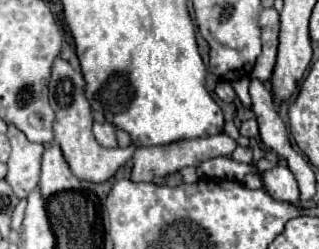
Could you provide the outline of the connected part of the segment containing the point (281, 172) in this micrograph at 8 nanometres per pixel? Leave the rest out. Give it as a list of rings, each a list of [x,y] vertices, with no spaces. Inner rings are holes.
[[[275,166],[263,176],[265,190],[279,202],[295,204],[299,200],[299,188],[293,172],[287,166]]]

